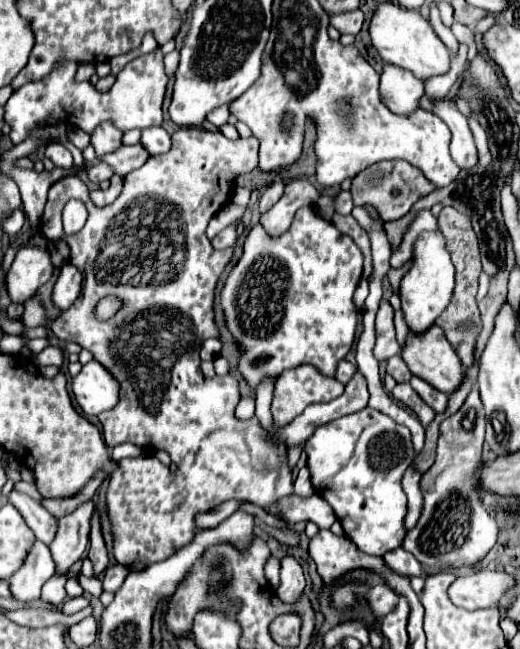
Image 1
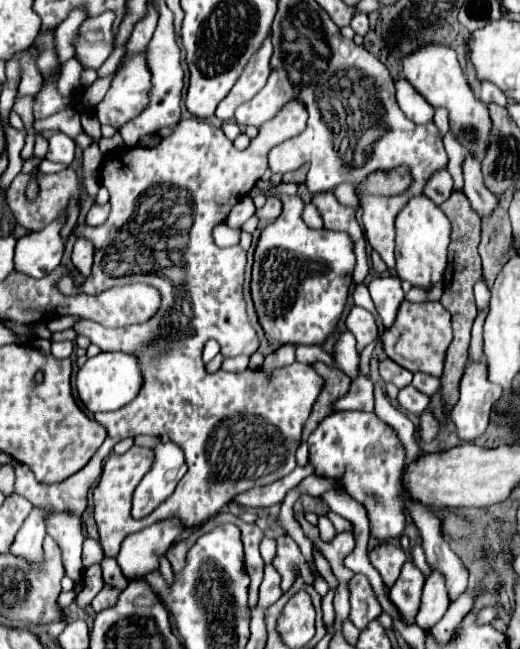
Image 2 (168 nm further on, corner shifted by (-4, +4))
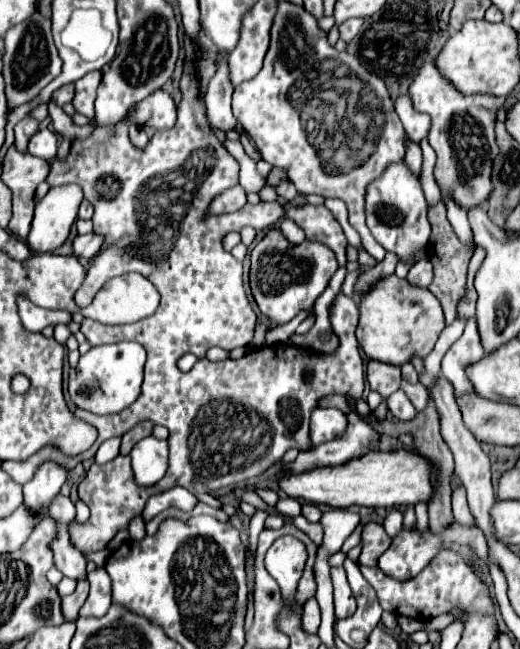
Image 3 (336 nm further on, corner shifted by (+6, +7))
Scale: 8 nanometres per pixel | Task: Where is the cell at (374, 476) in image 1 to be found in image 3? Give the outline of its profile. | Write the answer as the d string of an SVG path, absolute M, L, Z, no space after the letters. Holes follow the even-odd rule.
M316 407L312 411L312 421L310 421L310 439L314 445L332 441L344 433L346 425L348 417L340 409Z

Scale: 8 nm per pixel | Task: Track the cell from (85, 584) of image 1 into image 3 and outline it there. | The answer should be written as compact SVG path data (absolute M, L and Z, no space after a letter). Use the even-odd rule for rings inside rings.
M98 567L88 573L90 581L90 595L80 609L80 617L104 617L108 607L112 605L112 593L110 593L110 577L104 567Z

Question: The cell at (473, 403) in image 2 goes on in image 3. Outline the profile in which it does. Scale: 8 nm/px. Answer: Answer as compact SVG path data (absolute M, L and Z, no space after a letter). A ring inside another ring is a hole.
M470 317L466 321L462 337L448 349L448 353L442 359L442 373L446 379L452 381L456 395L462 395L466 391L474 391L472 383L468 381L468 377L464 373L464 367L468 363L478 361L482 355L484 355L484 347L480 343L476 317Z

